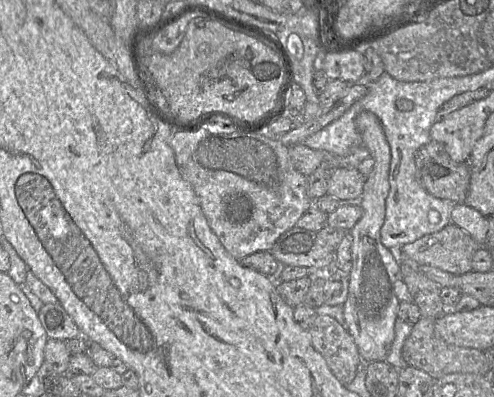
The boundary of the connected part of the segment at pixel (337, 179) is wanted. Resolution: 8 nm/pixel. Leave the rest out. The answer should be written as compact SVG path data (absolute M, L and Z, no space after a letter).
M341 167L331 174L327 194L343 202L358 202L365 183L364 177L357 168Z

